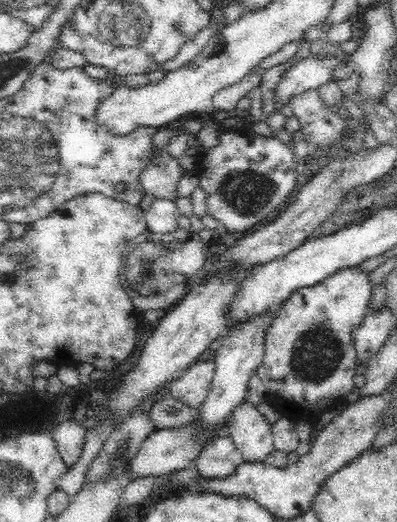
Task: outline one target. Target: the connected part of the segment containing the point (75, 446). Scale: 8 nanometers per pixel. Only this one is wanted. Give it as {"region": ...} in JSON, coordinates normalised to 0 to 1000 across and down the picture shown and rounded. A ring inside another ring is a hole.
{"region":[[[189,805],[159,807],[131,826],[144,860],[159,883],[176,895],[194,887],[212,862],[219,822]]]}

